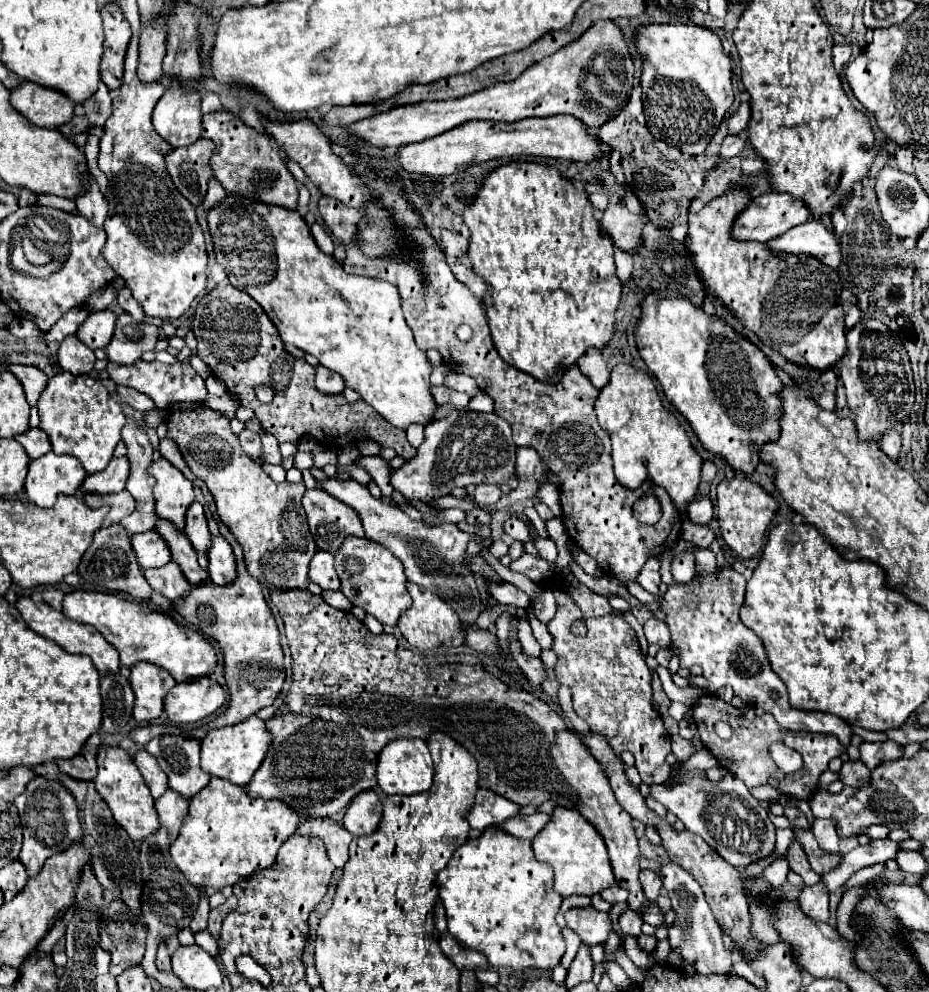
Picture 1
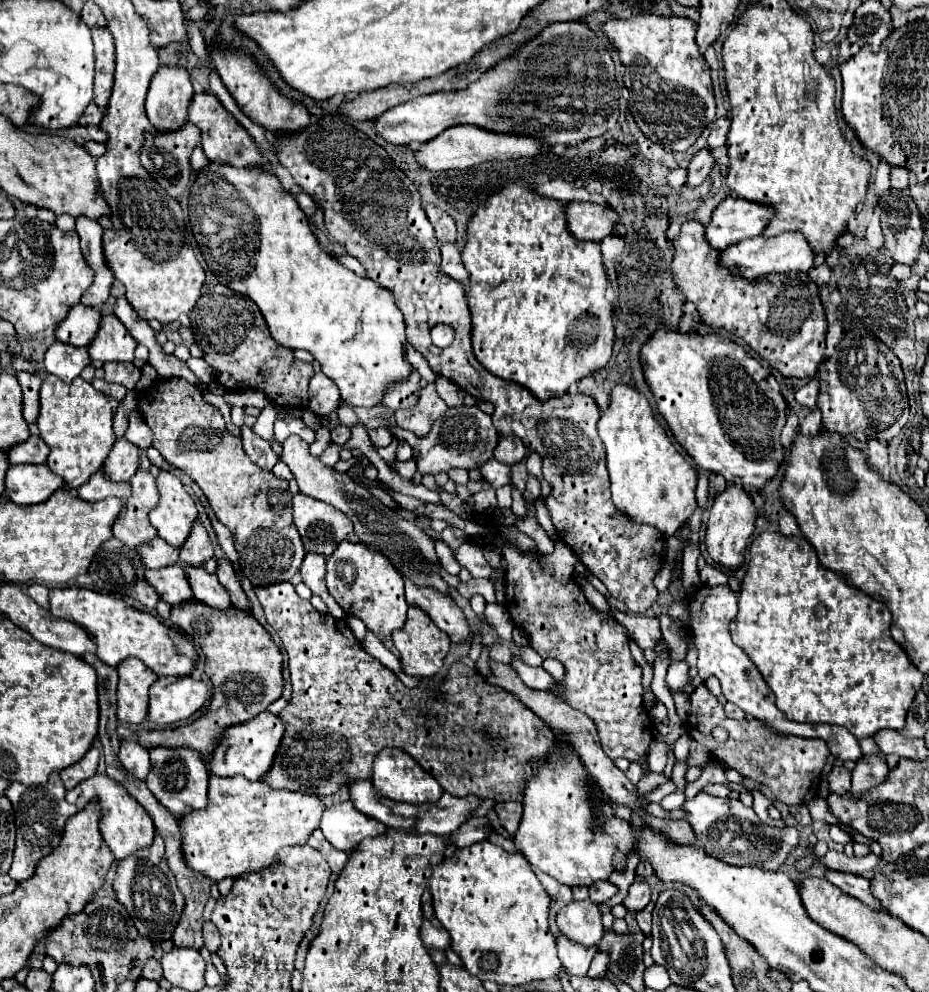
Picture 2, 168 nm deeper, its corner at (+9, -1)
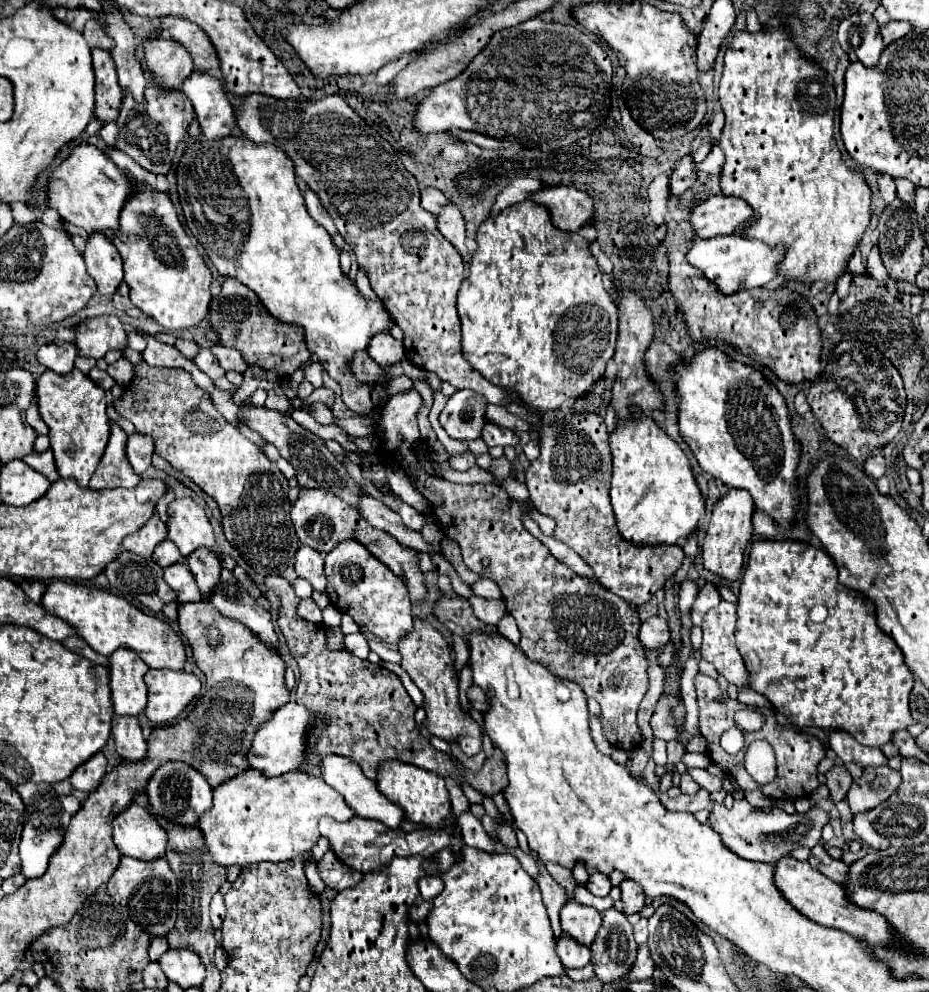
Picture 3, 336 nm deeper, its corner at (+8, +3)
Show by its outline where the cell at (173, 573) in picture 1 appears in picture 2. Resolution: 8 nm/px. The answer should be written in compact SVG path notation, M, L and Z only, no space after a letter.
M177 564L159 568L159 570L147 570L145 578L147 578L147 584L155 588L159 598L171 606L193 598L185 570Z

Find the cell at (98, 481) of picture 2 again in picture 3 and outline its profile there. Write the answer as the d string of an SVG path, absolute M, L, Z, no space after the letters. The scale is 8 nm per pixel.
M110 420L110 440L106 446L106 452L92 474L90 488L92 490L104 490L104 488L136 488L140 482L140 476L128 466L128 456L124 454L124 442L128 442L128 434Z

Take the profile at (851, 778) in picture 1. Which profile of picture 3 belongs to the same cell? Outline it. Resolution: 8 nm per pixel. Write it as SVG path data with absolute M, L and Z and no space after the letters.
M834 766L826 772L826 786L830 790L830 800L840 802L846 798L852 784L852 776L846 766Z

